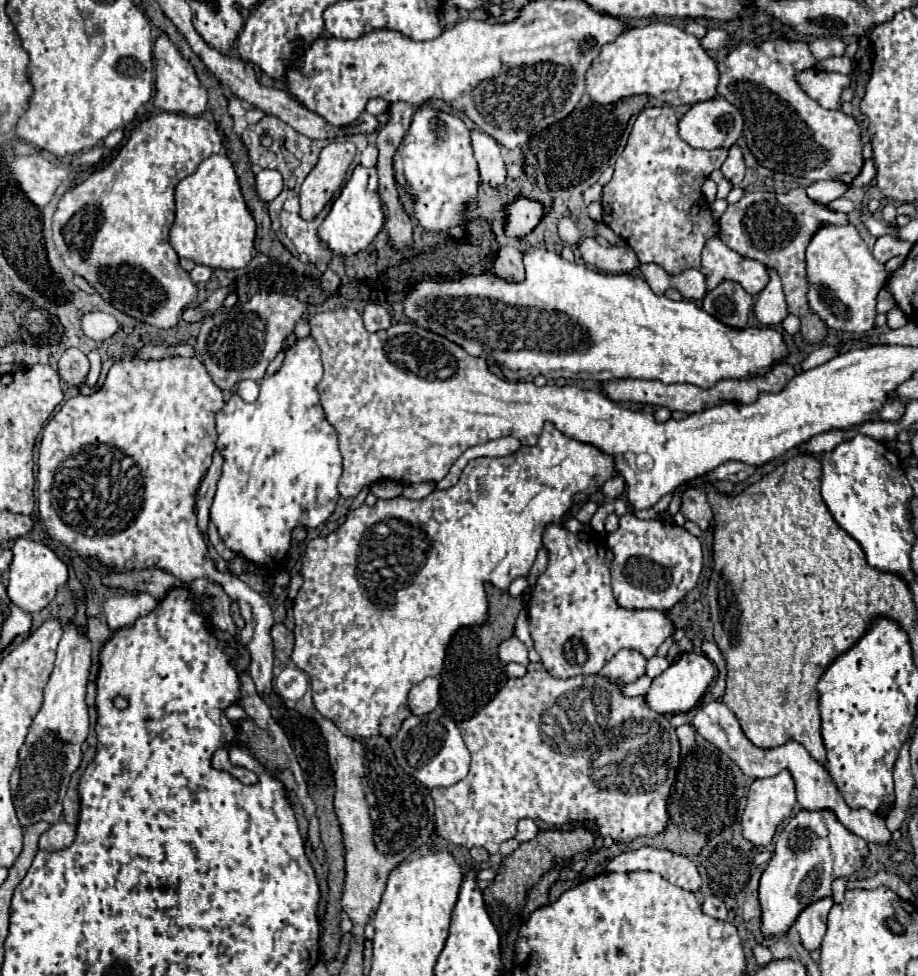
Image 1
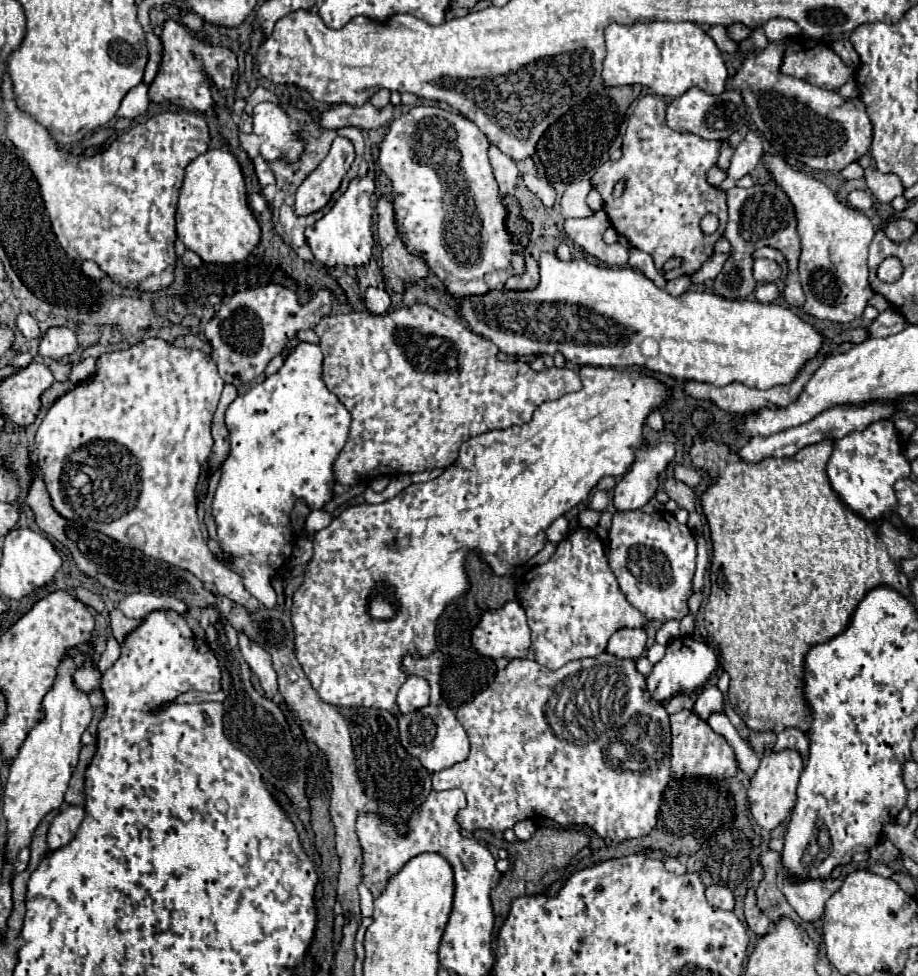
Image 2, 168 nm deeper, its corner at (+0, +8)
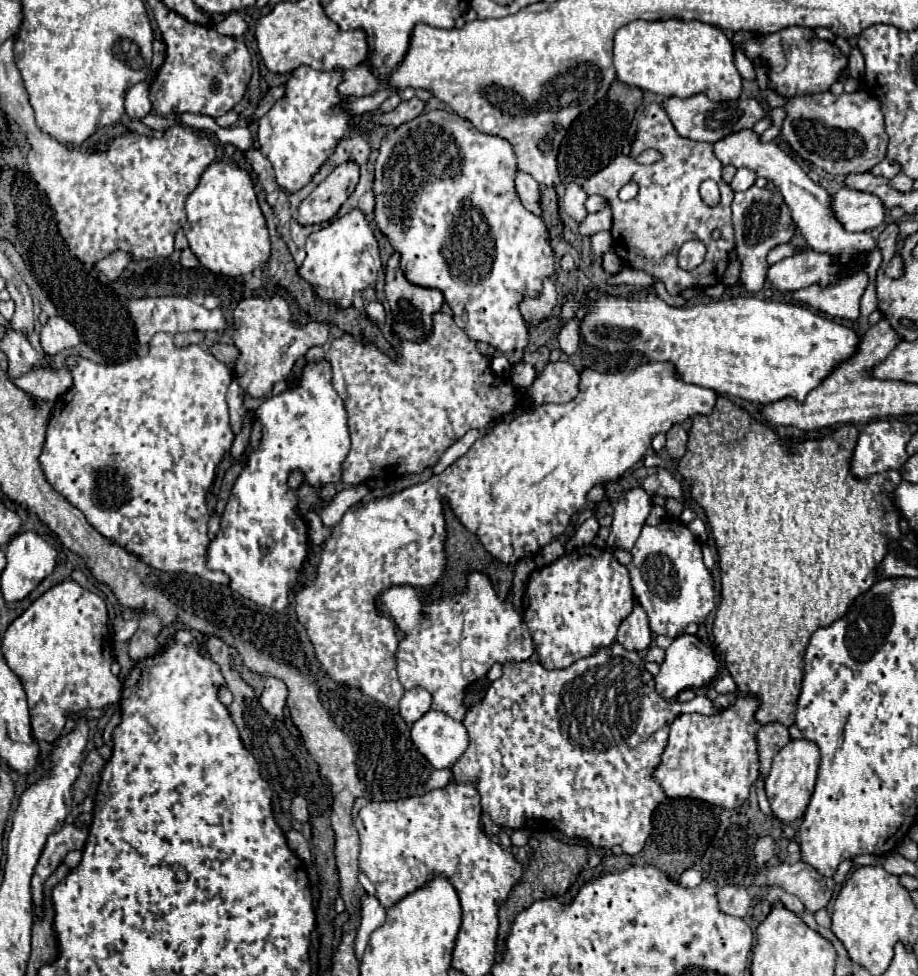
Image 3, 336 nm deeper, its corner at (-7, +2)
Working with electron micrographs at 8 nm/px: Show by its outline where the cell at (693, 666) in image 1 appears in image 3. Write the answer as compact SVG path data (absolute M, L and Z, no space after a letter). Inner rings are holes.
M680 635L674 643L666 649L666 659L660 665L660 673L656 679L656 691L664 699L676 699L676 695L684 689L702 689L710 685L710 681L718 673L718 661L710 647L706 647L696 635Z

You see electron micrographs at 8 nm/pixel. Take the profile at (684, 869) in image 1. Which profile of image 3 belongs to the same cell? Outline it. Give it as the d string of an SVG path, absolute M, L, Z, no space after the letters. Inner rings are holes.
M686 869L682 873L682 877L680 877L680 885L684 885L684 887L694 887L700 881L702 881L702 875L698 871L694 871L694 869Z

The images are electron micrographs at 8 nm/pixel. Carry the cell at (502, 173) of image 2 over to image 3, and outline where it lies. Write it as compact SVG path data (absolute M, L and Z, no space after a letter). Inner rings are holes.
M516 171L516 193L518 193L518 199L520 203L532 211L534 215L540 215L540 185L536 183L536 179L532 179L532 175L524 173L524 171Z

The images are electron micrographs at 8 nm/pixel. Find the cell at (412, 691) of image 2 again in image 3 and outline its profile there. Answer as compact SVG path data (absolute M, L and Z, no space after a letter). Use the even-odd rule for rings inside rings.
M414 687L404 693L400 701L400 715L408 725L412 725L430 709L430 705L432 705L432 695L422 687Z

